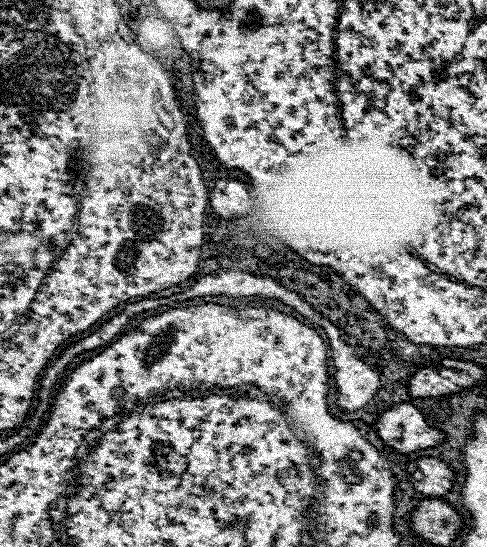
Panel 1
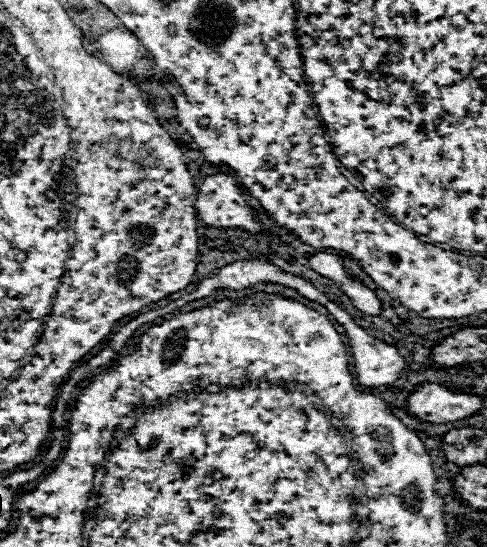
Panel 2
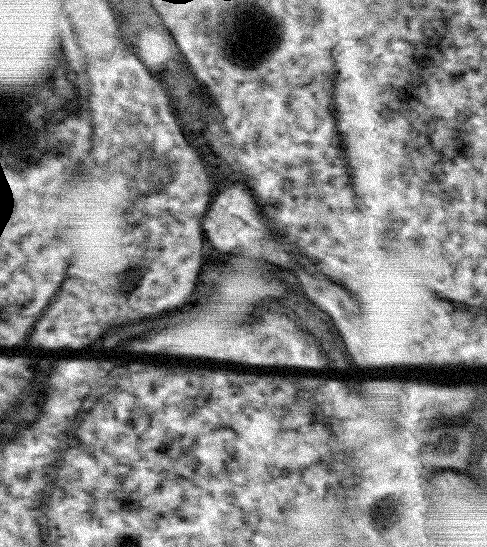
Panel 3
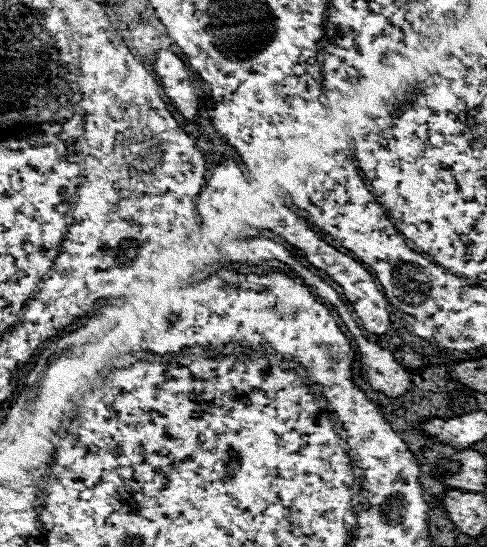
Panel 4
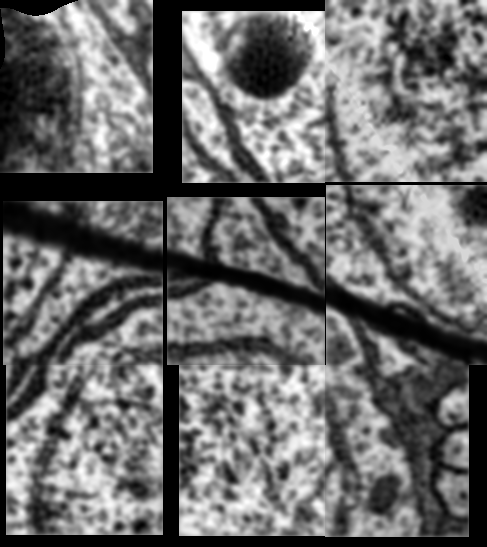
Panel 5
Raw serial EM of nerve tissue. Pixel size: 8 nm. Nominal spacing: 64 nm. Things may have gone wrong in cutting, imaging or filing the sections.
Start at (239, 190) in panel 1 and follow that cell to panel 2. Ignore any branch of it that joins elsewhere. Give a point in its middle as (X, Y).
(220, 204)

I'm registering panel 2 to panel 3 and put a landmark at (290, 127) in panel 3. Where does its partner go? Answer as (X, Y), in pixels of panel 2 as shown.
(265, 105)

